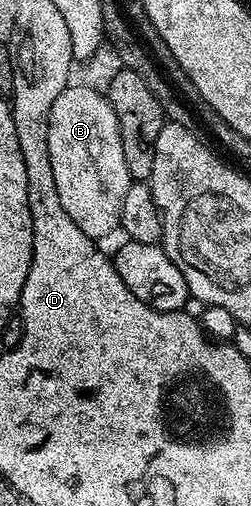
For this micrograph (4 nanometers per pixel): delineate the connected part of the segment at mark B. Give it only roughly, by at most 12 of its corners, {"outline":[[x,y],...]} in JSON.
{"outline":[[107,94],[50,109],[58,201],[97,241],[117,234],[126,169]]}

